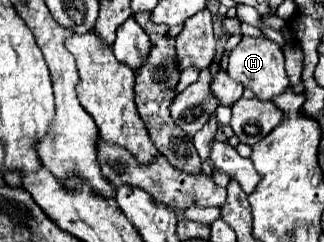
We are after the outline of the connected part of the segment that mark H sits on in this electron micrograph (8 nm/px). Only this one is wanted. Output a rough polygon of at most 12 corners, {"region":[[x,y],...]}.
{"region":[[244,36],[228,74],[258,100],[290,86],[282,48]]}

